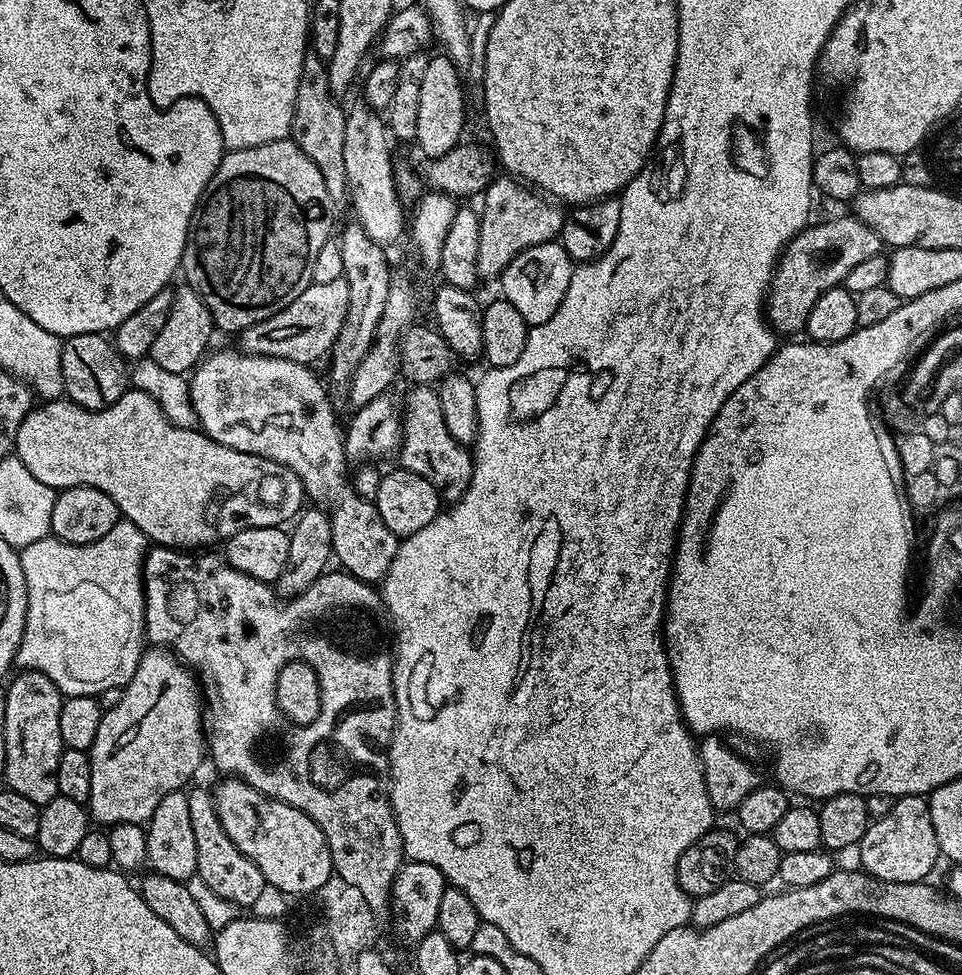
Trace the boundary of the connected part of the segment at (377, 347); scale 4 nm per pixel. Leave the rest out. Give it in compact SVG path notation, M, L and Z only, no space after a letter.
M397 271L390 284L390 294L386 294L386 307L382 310L382 318L378 322L376 339L373 340L372 348L366 354L366 358L362 358L358 370L354 372L354 378L346 389L346 395L353 409L365 407L368 402L385 395L389 391L388 387L395 382L396 376L398 380L401 375L400 341L417 320L416 288L406 273Z

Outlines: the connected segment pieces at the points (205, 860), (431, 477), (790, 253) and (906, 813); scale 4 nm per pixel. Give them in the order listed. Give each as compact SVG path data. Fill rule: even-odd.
M204 788L187 789L188 801L190 802L190 826L194 830L194 846L198 846L198 862L196 863L196 874L200 875L202 881L206 882L219 898L227 902L236 903L241 910L251 909L252 903L257 901L265 885L262 870L230 842L230 834L222 828L222 822L216 813L216 801L213 793Z
M412 386L409 389L408 397L402 400L404 439L398 449L399 467L426 478L426 482L436 488L441 501L458 501L470 486L473 453L465 445L458 443L450 430L446 430L437 389L432 386Z
M848 214L838 217L837 220L828 220L825 224L814 224L803 228L790 243L784 245L784 251L776 262L776 273L772 275L771 286L774 296L766 296L766 314L774 314L766 316L773 333L803 333L810 310L814 310L814 302L818 302L818 298L822 298L826 290L841 287L846 274L850 274L854 266L866 262L866 258L881 255L880 235L861 220L857 220L855 215ZM816 246L820 246L820 250L832 250L836 254L834 262L824 264L822 268L816 268L814 262L808 262L806 250L814 250Z
M924 796L899 797L890 814L882 814L882 818L869 823L866 834L860 839L859 852L859 867L874 880L915 884L927 881L936 868L936 859L942 856L927 799Z

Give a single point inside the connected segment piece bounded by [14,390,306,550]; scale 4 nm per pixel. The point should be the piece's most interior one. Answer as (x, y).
(183, 490)

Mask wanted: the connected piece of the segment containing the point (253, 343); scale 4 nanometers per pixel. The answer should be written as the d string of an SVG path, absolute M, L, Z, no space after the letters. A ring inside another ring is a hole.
M341 278L334 282L311 283L306 290L302 290L302 294L298 294L298 298L294 298L294 302L290 302L290 306L239 333L239 347L255 356L273 356L299 364L315 365L315 360L323 361L331 353L342 330L342 322L346 322L349 306L347 280Z

